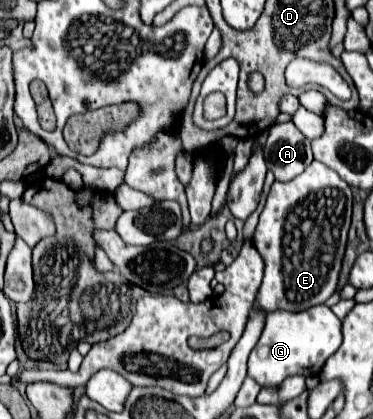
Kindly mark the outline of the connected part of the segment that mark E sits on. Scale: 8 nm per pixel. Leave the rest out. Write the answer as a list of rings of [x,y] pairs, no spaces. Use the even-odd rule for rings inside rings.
[[[312,162],[300,176],[290,182],[274,182],[260,222],[254,232],[254,246],[264,260],[264,280],[258,290],[256,304],[264,312],[290,310],[300,312],[314,304],[324,304],[338,286],[338,274],[344,258],[348,228],[352,216],[352,192],[340,176],[320,162]]]

